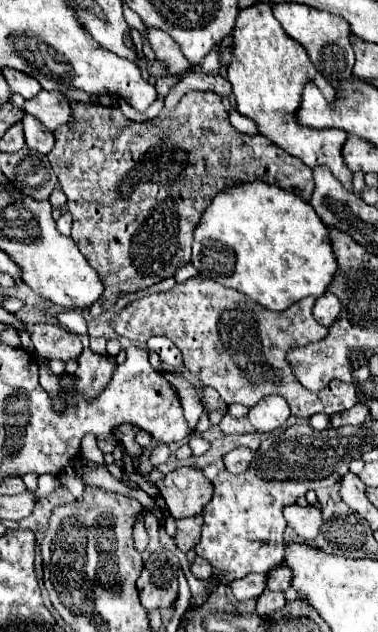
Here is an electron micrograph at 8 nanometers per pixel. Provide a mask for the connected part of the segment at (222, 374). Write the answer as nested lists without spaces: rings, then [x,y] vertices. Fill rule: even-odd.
[[[192,277],[174,285],[170,291],[130,301],[112,319],[112,329],[116,335],[142,345],[152,335],[168,337],[182,351],[184,365],[190,373],[204,385],[214,387],[228,405],[242,403],[246,407],[254,407],[266,395],[278,393],[288,401],[292,415],[308,419],[314,413],[332,415],[346,411],[358,403],[355,386],[338,379],[331,380],[318,393],[304,389],[294,377],[292,367],[286,363],[286,351],[290,347],[316,343],[328,333],[328,329],[318,325],[312,317],[314,301],[314,297],[306,297],[302,303],[294,303],[294,307],[276,313],[258,307],[258,303],[246,299],[240,291],[222,287],[214,279]],[[258,333],[264,361],[258,361]]]

